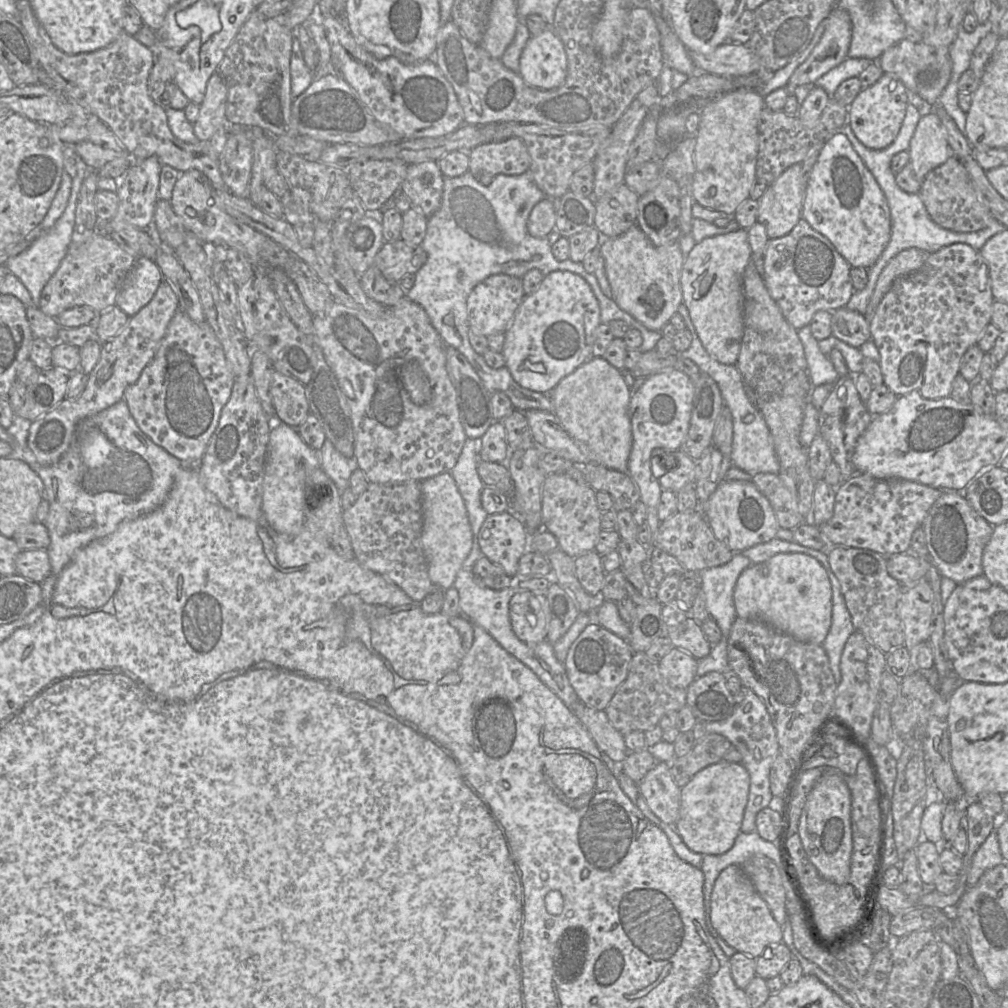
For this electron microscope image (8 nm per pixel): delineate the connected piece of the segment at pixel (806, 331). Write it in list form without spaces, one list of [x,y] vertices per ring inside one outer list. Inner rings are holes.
[[[810,326],[797,330],[797,335],[803,346],[811,385],[816,387],[822,384],[834,384],[840,375],[828,357],[821,353],[819,341],[813,337]]]

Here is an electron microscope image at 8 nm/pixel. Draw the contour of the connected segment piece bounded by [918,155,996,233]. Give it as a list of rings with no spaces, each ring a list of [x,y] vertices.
[[[951,155],[942,165],[934,168],[921,182],[918,192],[930,218],[938,226],[959,233],[976,232],[991,225],[996,219],[982,204],[973,181],[961,160]]]

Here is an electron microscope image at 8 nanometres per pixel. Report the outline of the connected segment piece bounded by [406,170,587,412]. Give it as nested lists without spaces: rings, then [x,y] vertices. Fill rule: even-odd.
[[[529,170],[520,175],[496,175],[488,186],[478,182],[470,171],[458,177],[444,177],[443,194],[440,208],[428,218],[426,235],[421,243],[427,254],[427,261],[416,272],[415,283],[406,297],[419,304],[426,311],[431,324],[436,329],[447,346],[454,347],[461,352],[473,366],[487,391],[504,392],[512,402],[514,409],[525,412],[539,409],[553,412],[552,402],[548,394],[534,392],[521,387],[512,377],[509,369],[504,366],[499,369],[489,367],[482,355],[474,351],[469,342],[469,325],[467,320],[467,300],[473,288],[495,274],[506,274],[522,278],[531,269],[538,269],[543,275],[556,270],[567,270],[584,278],[587,274],[582,263],[574,262],[570,258],[558,261],[552,254],[551,245],[561,234],[553,229],[546,237],[533,237],[527,230],[527,220],[532,208],[543,198],[544,193],[537,187]]]

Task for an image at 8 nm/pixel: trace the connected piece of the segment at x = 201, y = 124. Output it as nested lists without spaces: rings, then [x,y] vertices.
[[[215,72],[207,82],[204,99],[199,105],[199,115],[193,124],[195,135],[200,141],[210,141],[214,133],[227,124],[227,96],[226,83]]]

